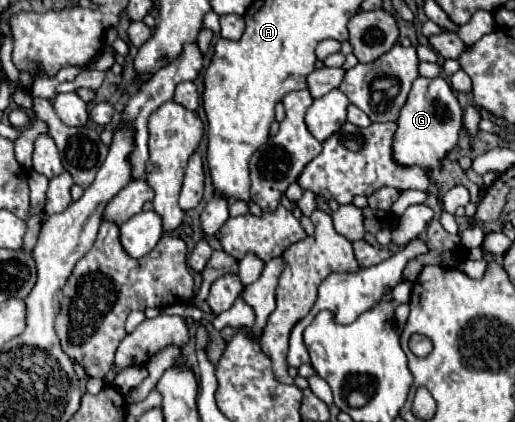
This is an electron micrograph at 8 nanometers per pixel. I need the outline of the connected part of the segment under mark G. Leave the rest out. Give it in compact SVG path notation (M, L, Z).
M419 76L413 82L409 98L401 108L401 116L397 120L397 132L393 142L393 158L403 166L423 166L435 170L441 166L441 160L449 150L457 146L459 130L463 126L463 110L457 102L451 86L441 78L425 78Z

